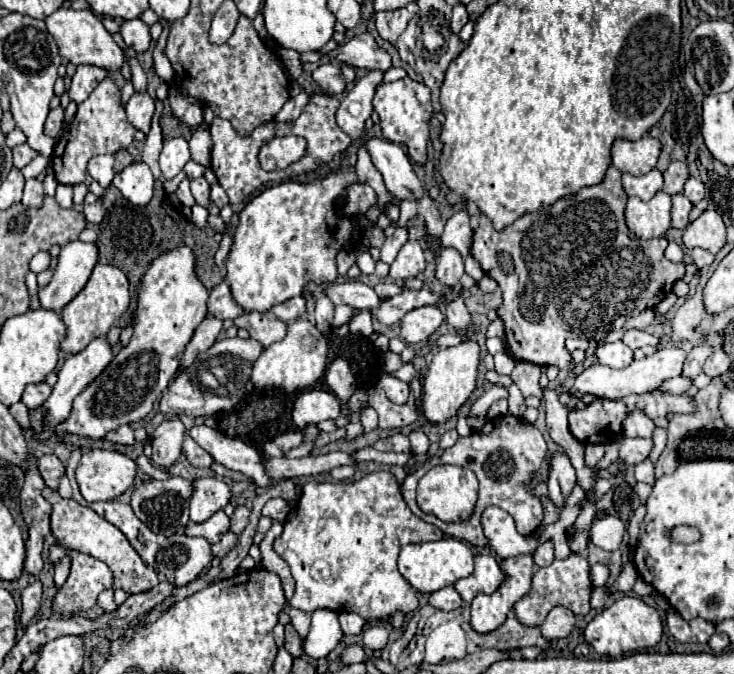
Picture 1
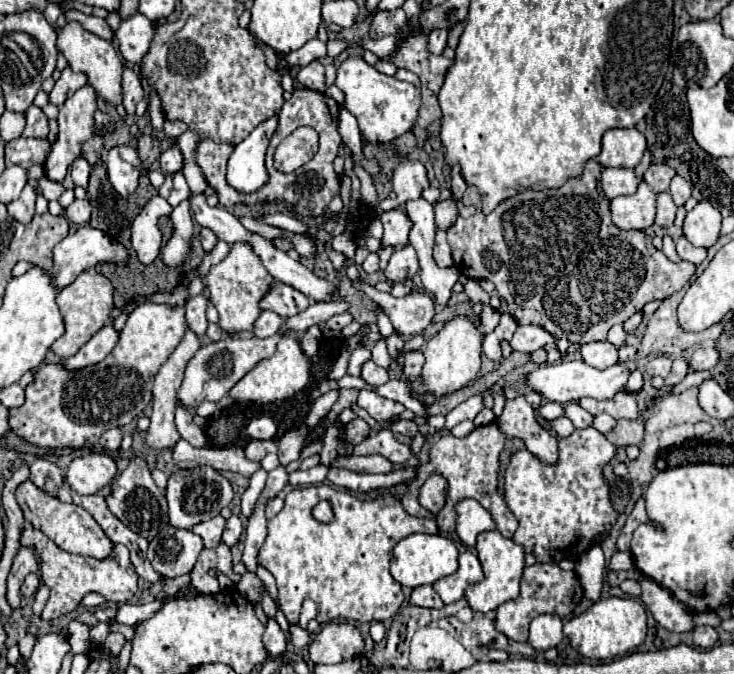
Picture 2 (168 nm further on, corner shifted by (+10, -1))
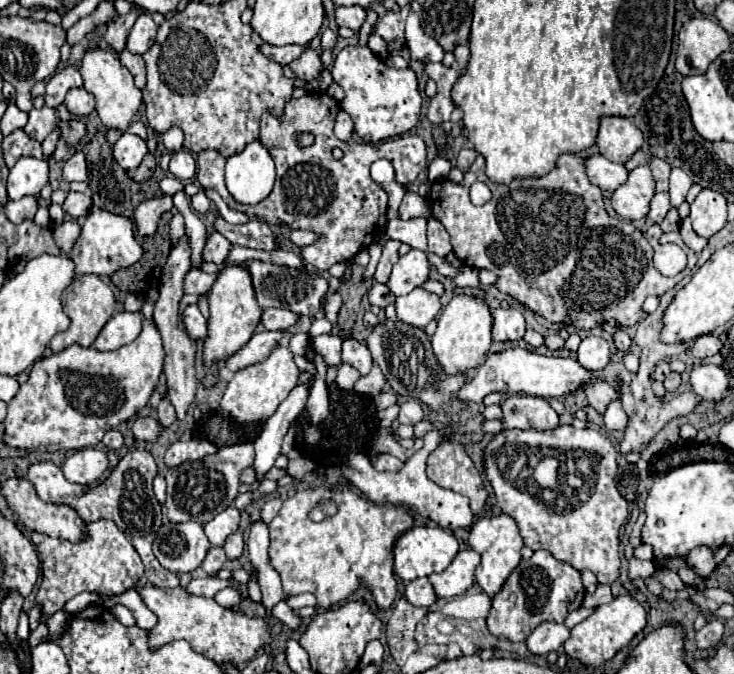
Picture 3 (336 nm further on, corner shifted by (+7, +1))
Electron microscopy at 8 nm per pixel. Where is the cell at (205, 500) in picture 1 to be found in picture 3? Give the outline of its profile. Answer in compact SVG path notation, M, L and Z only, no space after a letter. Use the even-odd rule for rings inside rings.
M251 442L221 446L217 454L205 456L197 462L183 462L181 466L169 468L167 480L167 500L165 510L171 522L199 522L205 524L215 518L221 510L229 508L239 494L239 476L245 468L253 464L255 446Z

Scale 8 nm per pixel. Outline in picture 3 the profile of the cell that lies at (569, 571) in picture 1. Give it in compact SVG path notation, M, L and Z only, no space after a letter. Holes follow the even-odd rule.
M539 550L529 560L521 560L521 564L507 578L503 590L493 598L493 608L487 616L487 628L497 638L525 642L541 622L563 622L569 612L583 604L583 598L585 588L581 584L579 572L573 566L555 560L549 552Z

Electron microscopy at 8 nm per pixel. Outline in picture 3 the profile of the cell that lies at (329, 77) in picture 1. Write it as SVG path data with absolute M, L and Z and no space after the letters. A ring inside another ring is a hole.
M307 48L307 50L305 50L297 60L293 60L289 66L291 66L293 74L295 74L297 78L305 80L305 82L315 80L315 78L321 74L321 70L323 70L321 58L319 58L319 54L317 54L313 48Z

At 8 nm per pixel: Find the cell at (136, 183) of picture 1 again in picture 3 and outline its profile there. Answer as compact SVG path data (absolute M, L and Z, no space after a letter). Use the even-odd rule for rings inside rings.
M125 132L115 144L113 144L113 158L117 160L117 164L123 170L131 170L137 168L143 160L143 156L147 154L147 144L145 140L141 140L135 134Z

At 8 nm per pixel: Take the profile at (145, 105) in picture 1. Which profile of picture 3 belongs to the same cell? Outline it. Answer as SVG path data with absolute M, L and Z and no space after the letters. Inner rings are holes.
M123 50L119 54L119 60L135 76L135 84L145 84L145 62L141 56L135 56L129 50Z

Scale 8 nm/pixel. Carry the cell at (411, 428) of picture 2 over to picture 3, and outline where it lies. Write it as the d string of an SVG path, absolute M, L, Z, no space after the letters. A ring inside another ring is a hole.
M407 400L401 404L401 412L397 418L401 424L417 424L423 420L423 408L417 400Z

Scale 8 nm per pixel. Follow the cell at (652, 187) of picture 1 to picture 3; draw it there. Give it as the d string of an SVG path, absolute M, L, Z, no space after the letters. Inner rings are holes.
M589 156L585 160L585 164L587 164L589 180L605 192L613 192L619 186L623 186L625 178L629 176L629 172L623 164L615 164L611 160L607 160L605 156Z

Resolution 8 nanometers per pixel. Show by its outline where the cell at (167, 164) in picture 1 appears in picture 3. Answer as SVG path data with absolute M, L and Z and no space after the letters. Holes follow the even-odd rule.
M177 150L171 154L171 162L169 162L169 172L173 176L177 176L179 180L189 180L195 176L195 158L191 152L187 150Z

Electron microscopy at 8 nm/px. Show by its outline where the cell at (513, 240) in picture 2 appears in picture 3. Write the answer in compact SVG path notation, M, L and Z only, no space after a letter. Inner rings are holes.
M563 154L559 158L559 166L543 178L513 180L507 186L493 184L485 176L483 156L477 156L477 160L473 162L471 170L465 174L461 184L439 180L431 186L429 206L433 216L449 232L453 252L465 266L491 270L497 276L495 286L501 292L507 292L517 302L525 304L529 310L545 314L549 320L581 320L581 330L593 330L601 326L601 322L609 322L611 318L617 320L623 328L637 324L641 318L643 300L647 296L663 296L679 280L683 280L685 274L689 274L695 268L695 262L698 260L697 254L683 244L679 232L663 234L661 244L673 242L681 246L687 252L689 264L681 274L673 278L659 274L653 266L653 246L647 242L641 230L635 228L631 222L617 220L607 214L601 190L593 186L589 178L585 178L585 162L575 154ZM475 180L485 182L493 194L493 198L483 206L473 206L469 200L469 188ZM545 298L549 300L551 312L543 312Z

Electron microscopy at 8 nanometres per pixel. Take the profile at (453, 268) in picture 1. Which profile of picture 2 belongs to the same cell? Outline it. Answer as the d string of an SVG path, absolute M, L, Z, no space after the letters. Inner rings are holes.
M436 230L436 244L434 244L434 260L438 266L448 268L452 266L452 254L450 254L450 246L446 242L446 232L444 230Z

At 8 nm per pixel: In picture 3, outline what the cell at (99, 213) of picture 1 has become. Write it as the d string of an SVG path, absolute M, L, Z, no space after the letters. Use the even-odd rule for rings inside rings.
M69 192L67 200L63 202L63 210L71 218L75 218L75 220L89 216L89 210L91 210L91 194L89 192L85 192L85 194L81 194L81 192Z

